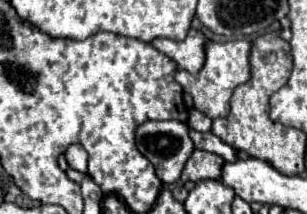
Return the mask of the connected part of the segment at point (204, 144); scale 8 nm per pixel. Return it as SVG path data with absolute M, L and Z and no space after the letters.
M190 128L190 138L192 138L192 142L198 150L214 152L214 154L222 156L226 162L236 160L236 152L228 144L224 144L218 136L214 136L212 132L196 132L196 130Z

